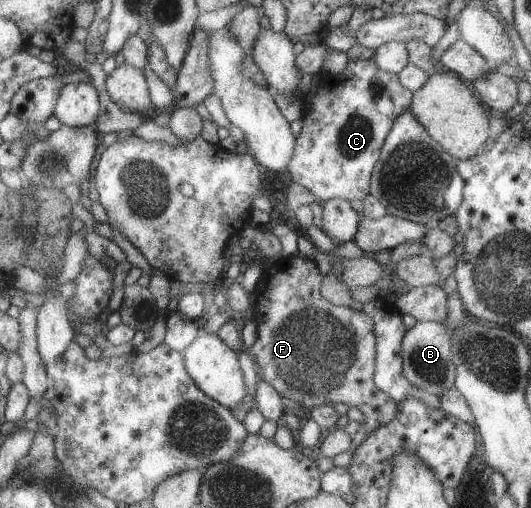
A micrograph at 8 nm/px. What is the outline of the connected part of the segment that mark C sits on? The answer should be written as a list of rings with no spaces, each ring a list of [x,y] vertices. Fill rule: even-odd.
[[[374,58],[350,60],[345,71],[329,74],[321,71],[320,82],[315,87],[315,96],[303,101],[304,117],[302,130],[296,138],[296,154],[289,163],[292,181],[314,193],[322,204],[331,198],[347,201],[364,200],[371,194],[371,176],[375,164],[379,161],[385,138],[393,127],[393,121],[410,109],[413,92],[405,89],[397,74],[383,71],[377,67]]]

